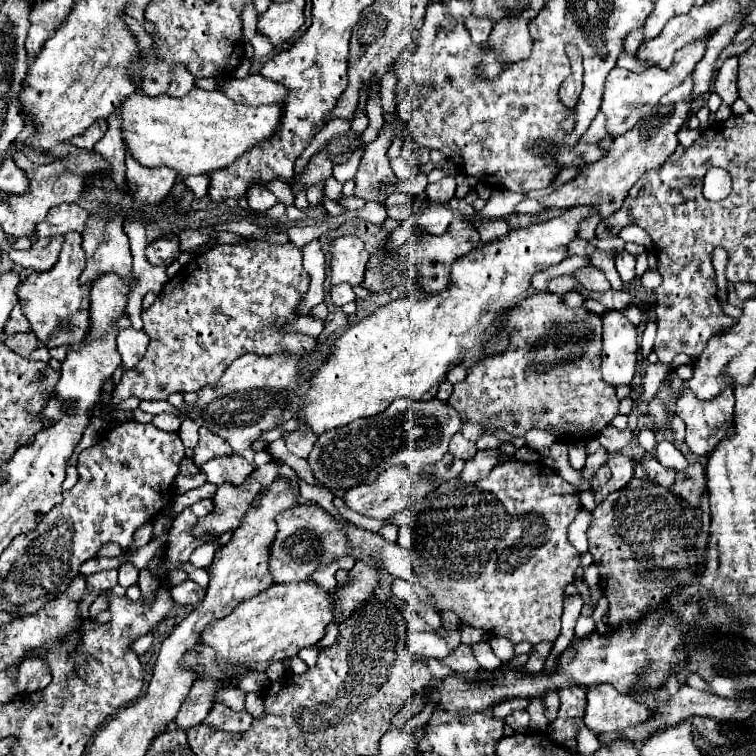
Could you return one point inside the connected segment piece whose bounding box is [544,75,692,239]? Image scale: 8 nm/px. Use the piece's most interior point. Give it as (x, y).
(604, 184)

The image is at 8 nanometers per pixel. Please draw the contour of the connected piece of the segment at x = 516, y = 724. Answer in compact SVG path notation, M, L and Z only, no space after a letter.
M526 709L517 710L504 719L505 724L514 729L515 732L526 733L528 730L530 716Z

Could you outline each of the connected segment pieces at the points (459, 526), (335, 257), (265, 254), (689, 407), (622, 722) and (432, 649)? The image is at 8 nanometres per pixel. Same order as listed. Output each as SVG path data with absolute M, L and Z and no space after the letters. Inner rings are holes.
M506 461L496 465L488 477L476 481L476 483L464 483L458 479L450 479L436 487L432 493L428 493L420 503L410 507L410 513L414 517L412 523L412 547L410 547L410 557L414 565L414 573L418 577L418 583L430 591L432 605L436 611L452 611L462 619L462 625L470 625L474 629L482 631L494 631L488 635L502 635L510 639L512 643L522 643L528 641L532 645L538 645L542 641L554 643L556 637L560 635L560 617L562 617L562 599L564 599L564 587L574 581L574 569L580 563L580 553L568 543L566 531L568 525L574 521L574 517L580 513L580 497L578 491L560 477L558 471L540 467L536 463L522 463L522 461Z
M338 237L332 247L332 285L362 285L368 263L368 251L358 237Z
M246 239L238 245L216 245L184 265L176 277L172 277L158 293L156 301L142 313L144 331L150 337L146 357L130 371L122 375L122 381L114 387L112 405L128 397L140 399L168 399L172 393L200 391L204 385L214 385L224 375L228 365L244 355L272 355L280 351L308 353L314 349L314 339L306 335L282 335L282 323L294 319L294 307L308 291L310 275L302 267L302 247L294 243L270 245L266 241Z
M732 387L724 389L712 401L700 401L690 389L682 389L676 401L676 415L686 423L686 445L696 455L708 455L714 445L732 427L734 393ZM718 429L718 433L712 433Z
M594 685L588 689L584 723L594 733L610 733L642 723L648 717L650 711L644 703L638 703L632 695L616 691L612 685Z
M407 631L407 635L408 641L406 641L406 645L410 653L414 653L414 655L430 655L430 657L436 657L436 659L448 657L450 647L436 633Z

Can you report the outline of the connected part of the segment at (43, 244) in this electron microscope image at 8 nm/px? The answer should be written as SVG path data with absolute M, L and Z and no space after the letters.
M62 235L36 239L30 251L12 251L10 259L22 269L32 269L36 273L42 273L58 261L58 253L60 253L62 243L64 243Z

